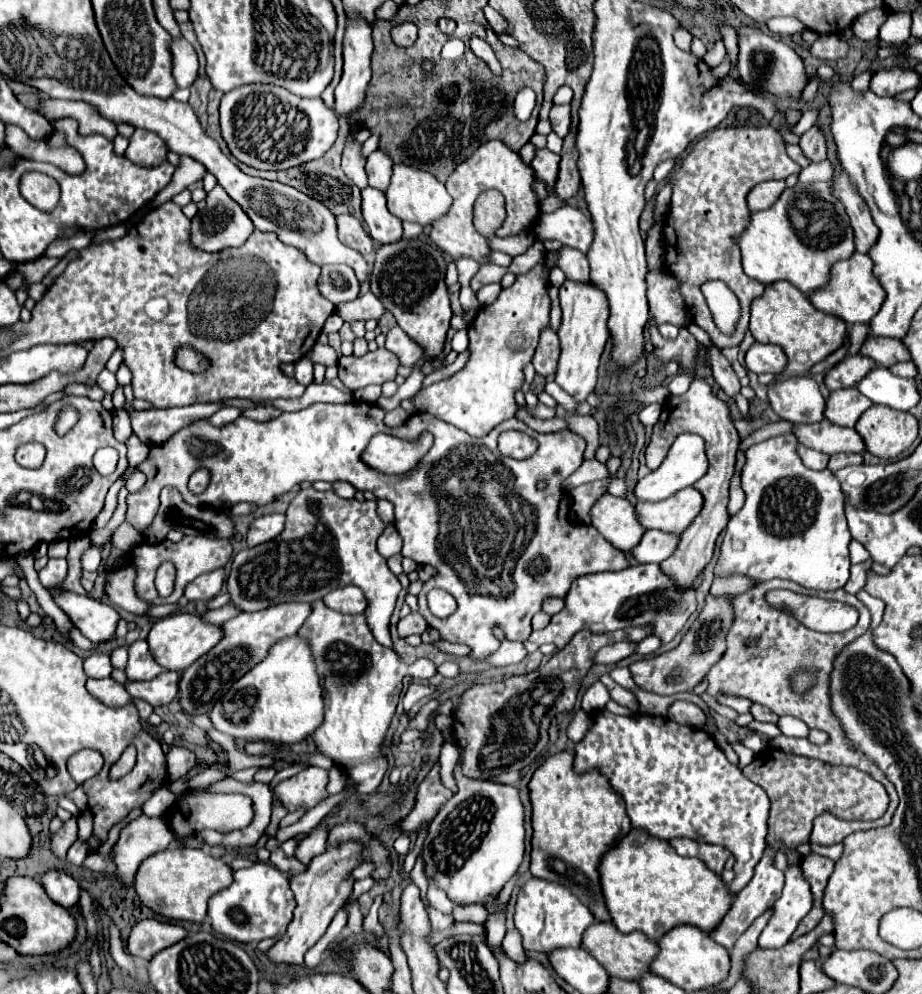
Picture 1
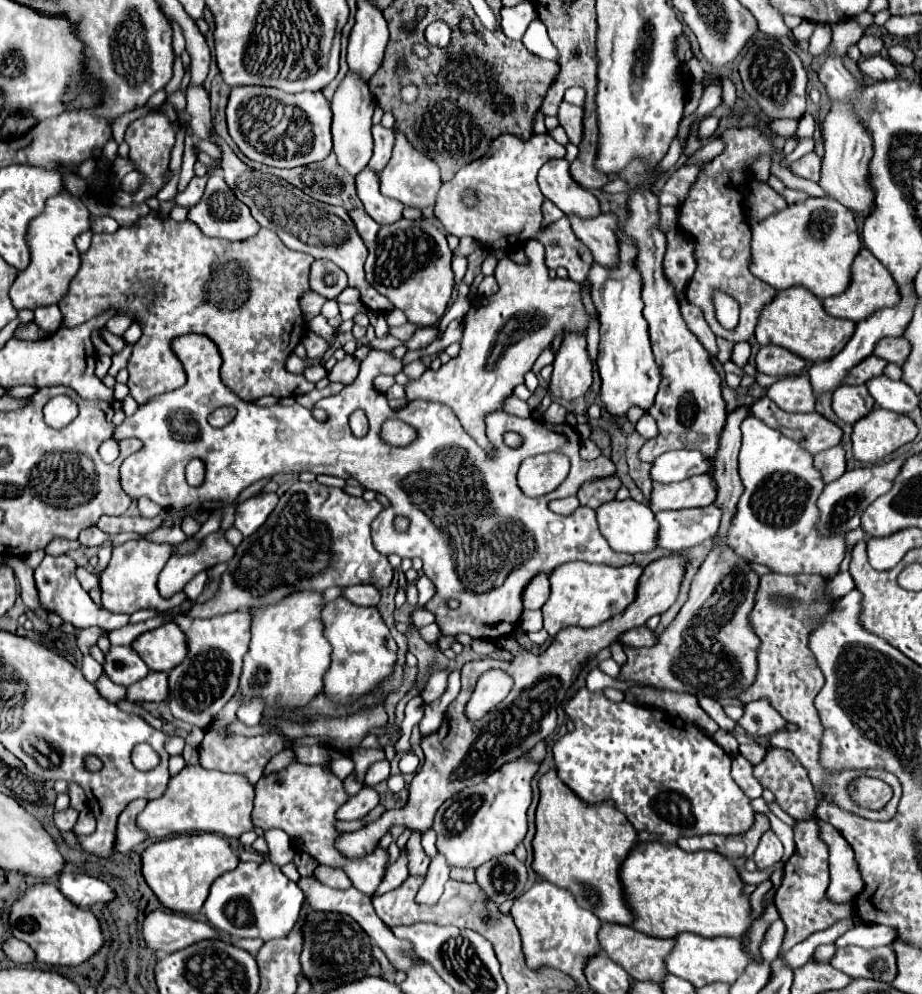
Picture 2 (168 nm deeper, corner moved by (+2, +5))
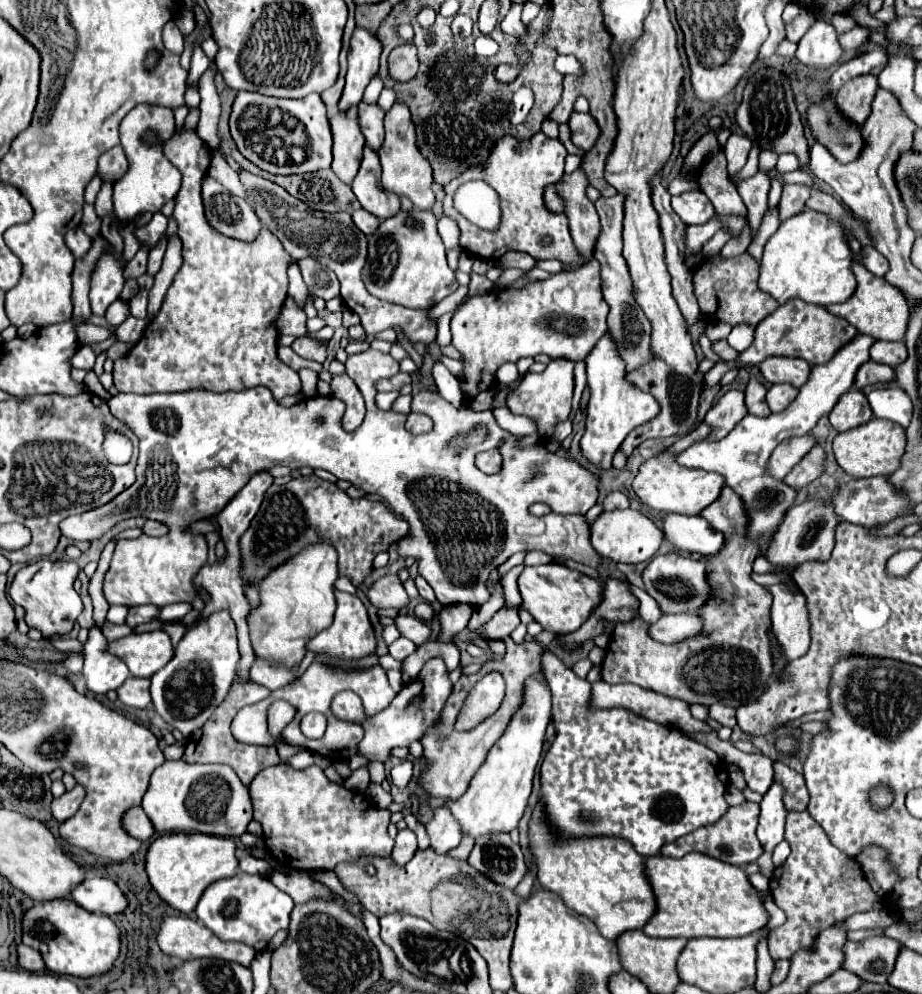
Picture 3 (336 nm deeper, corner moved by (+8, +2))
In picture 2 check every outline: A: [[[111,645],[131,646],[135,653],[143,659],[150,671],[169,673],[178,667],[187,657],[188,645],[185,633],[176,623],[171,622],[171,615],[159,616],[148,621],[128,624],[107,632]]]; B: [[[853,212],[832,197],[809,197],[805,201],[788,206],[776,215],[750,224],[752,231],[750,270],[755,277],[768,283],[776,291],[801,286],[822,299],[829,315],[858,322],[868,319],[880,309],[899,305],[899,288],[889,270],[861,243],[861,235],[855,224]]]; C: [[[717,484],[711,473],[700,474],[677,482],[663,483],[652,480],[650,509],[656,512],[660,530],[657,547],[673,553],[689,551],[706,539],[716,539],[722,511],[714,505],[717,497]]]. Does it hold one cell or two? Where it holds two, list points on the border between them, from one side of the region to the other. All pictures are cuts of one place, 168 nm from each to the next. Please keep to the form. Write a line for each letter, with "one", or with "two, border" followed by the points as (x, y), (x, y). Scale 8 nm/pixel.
A: two, border (170, 621), (165, 621), (151, 630), (146, 630), (129, 645)
B: two, border (862, 245), (850, 264), (851, 278), (848, 286), (840, 294), (827, 296), (822, 300)
C: two, border (713, 504), (690, 508), (666, 509), (656, 512)

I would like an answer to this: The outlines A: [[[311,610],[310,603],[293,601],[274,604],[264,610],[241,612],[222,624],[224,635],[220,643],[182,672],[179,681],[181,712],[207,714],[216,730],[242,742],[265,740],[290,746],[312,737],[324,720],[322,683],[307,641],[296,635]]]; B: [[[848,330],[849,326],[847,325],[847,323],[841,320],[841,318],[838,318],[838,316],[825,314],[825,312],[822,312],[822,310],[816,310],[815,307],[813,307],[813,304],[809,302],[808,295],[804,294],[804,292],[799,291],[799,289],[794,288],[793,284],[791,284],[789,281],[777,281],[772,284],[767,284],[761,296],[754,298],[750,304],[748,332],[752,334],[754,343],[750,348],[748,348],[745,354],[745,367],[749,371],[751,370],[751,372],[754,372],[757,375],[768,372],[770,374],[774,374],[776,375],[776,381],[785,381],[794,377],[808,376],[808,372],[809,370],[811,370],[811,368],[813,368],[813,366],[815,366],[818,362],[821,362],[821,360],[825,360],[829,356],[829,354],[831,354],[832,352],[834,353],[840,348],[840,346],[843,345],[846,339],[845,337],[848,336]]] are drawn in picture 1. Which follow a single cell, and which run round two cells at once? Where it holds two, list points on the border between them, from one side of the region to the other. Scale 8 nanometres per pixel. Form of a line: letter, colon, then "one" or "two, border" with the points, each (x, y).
A: two, border (296, 635), (281, 639), (264, 659), (239, 677), (228, 688), (212, 706), (208, 714)
B: two, border (754, 341), (776, 344), (786, 356), (786, 364), (783, 370), (776, 375)

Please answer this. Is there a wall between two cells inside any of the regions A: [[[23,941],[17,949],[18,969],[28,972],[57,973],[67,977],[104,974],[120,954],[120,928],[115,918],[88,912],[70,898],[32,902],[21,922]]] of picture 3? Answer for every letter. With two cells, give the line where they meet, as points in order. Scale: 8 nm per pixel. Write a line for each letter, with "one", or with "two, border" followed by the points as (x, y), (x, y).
A: two, border (21, 943), (33, 947), (40, 953), (46, 970)

